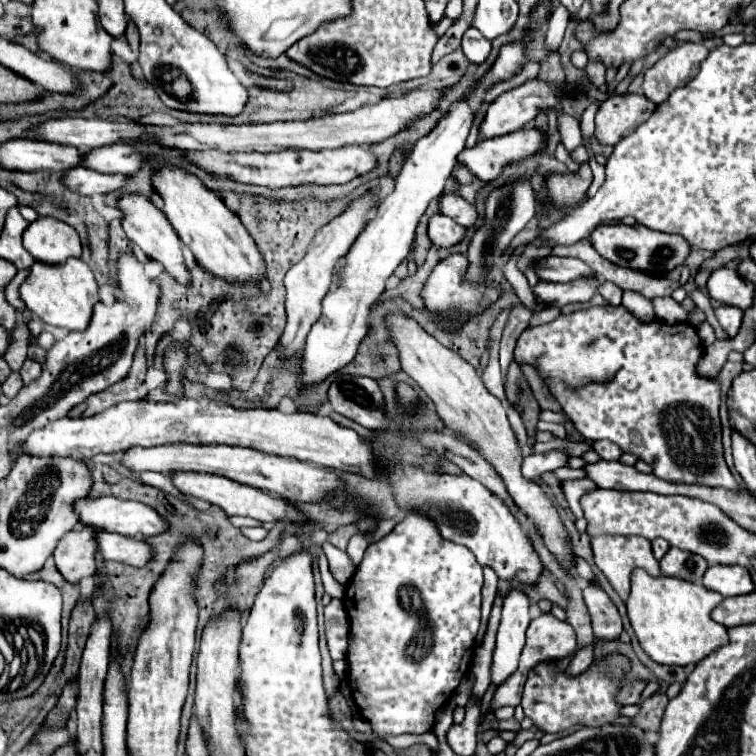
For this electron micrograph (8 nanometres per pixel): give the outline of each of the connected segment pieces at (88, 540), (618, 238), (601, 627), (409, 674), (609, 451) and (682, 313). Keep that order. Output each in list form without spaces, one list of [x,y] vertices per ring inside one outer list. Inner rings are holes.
[[[81,525],[81,529],[69,531],[61,537],[55,549],[55,563],[61,575],[77,583],[83,577],[95,575],[95,553],[97,553],[97,531],[95,527]]]
[[[623,223],[599,225],[589,235],[589,243],[599,255],[603,255],[603,259],[619,267],[629,267],[633,271],[645,271],[649,275],[667,275],[677,265],[681,265],[689,253],[689,245],[681,235],[653,231],[643,225],[633,225],[633,227],[627,227]]]
[[[587,583],[583,591],[583,599],[591,615],[595,637],[607,639],[607,641],[619,639],[623,631],[621,615],[613,605],[613,601],[607,597],[607,593],[597,583]]]
[[[409,513],[395,529],[381,541],[369,545],[363,563],[357,567],[353,579],[347,583],[345,609],[349,613],[349,649],[347,649],[347,683],[359,715],[369,721],[377,739],[389,735],[413,733],[423,735],[433,729],[437,709],[447,703],[469,671],[475,637],[481,617],[481,587],[483,567],[475,555],[463,545],[441,539],[429,519]],[[411,679],[417,687],[417,703],[411,711]]]
[[[595,441],[593,447],[595,447],[595,451],[597,451],[605,461],[619,461],[621,455],[623,455],[621,447],[615,445],[615,443],[611,443],[611,441]]]
[[[667,297],[667,299],[653,299],[653,307],[655,307],[657,319],[667,323],[667,325],[685,323],[685,319],[687,319],[687,311],[671,297]]]

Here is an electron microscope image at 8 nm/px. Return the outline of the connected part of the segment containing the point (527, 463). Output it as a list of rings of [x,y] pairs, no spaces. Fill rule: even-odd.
[[[547,451],[547,453],[535,453],[523,459],[523,477],[527,479],[537,479],[539,475],[543,475],[545,471],[555,471],[559,467],[565,467],[569,459],[569,453],[565,451]]]

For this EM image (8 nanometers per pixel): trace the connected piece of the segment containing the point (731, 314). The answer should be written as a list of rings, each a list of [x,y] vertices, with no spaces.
[[[721,305],[715,309],[715,317],[719,319],[721,327],[731,335],[735,337],[739,327],[741,327],[741,319],[743,319],[743,311],[737,309],[737,307],[729,307],[729,305]]]

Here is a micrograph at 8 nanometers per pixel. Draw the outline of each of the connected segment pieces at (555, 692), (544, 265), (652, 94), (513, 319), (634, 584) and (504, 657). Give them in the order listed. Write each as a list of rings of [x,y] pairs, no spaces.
[[[611,655],[603,661],[597,661],[597,665],[579,677],[569,677],[567,673],[559,673],[553,663],[539,665],[535,671],[531,671],[525,691],[523,691],[523,711],[525,717],[533,719],[533,723],[543,729],[545,733],[557,733],[571,725],[589,725],[599,727],[615,721],[621,709],[615,703],[615,693],[619,691],[619,681],[623,673],[629,671],[629,661],[621,655]]]
[[[547,257],[537,261],[535,273],[543,281],[561,281],[561,283],[595,277],[595,271],[591,271],[591,267],[587,267],[583,261],[565,259],[565,257]]]
[[[683,43],[661,57],[651,69],[645,71],[643,95],[655,105],[667,101],[667,97],[687,85],[697,71],[699,63],[709,55],[707,47],[701,43]]]
[[[515,307],[507,319],[507,325],[503,329],[503,337],[501,337],[501,373],[507,375],[507,367],[513,359],[513,349],[515,349],[515,343],[519,339],[519,335],[525,331],[529,319],[533,317],[533,313],[527,309],[527,307]]]
[[[643,569],[631,573],[631,593],[625,601],[627,615],[639,637],[645,653],[657,663],[665,665],[695,665],[711,651],[719,649],[729,641],[727,629],[711,619],[711,611],[719,605],[723,597],[709,591],[703,585],[687,583],[683,579],[659,575],[651,577]]]
[[[511,591],[503,603],[503,615],[491,663],[491,685],[495,689],[501,687],[517,671],[529,621],[531,615],[527,595],[521,591]]]

